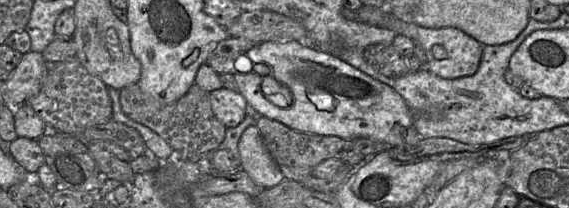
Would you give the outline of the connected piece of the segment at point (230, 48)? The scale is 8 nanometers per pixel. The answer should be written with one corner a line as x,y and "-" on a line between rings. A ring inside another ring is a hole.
228,37
220,41
210,53
206,64
218,74
237,73
235,63
240,56
247,58
247,51
258,43
243,38

